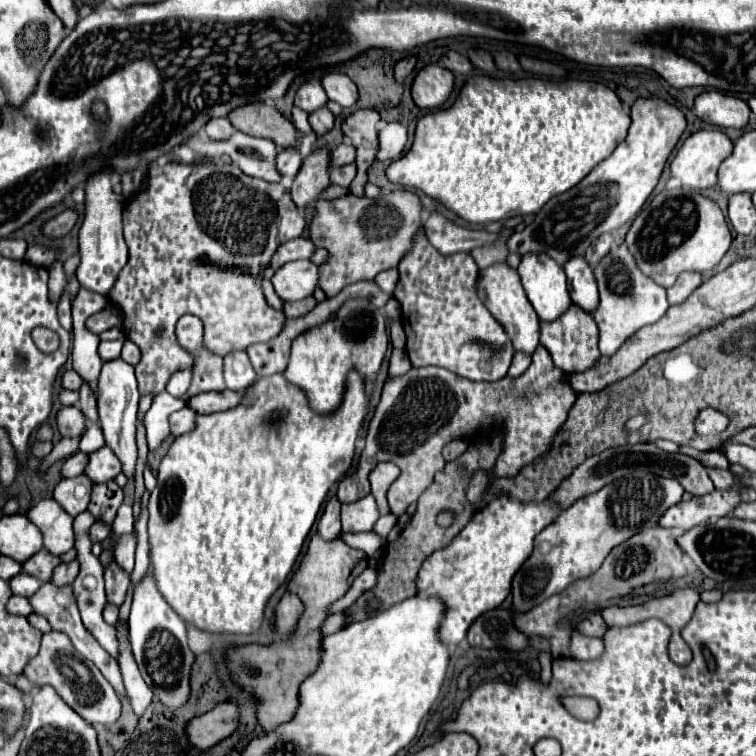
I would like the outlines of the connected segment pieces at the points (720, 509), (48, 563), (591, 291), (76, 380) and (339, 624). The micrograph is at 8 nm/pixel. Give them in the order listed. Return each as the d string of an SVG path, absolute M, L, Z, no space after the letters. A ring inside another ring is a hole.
M735 476L735 486L731 490L713 490L711 494L693 498L689 502L679 502L671 506L659 520L659 526L663 528L679 528L679 530L691 530L693 526L705 524L707 520L717 520L723 516L729 516L735 506L739 504L739 488L741 480Z
M45 548L41 552L37 552L35 556L31 556L27 562L23 562L23 570L31 576L35 576L39 582L49 582L53 576L55 566L61 564L59 556L53 556L51 552L47 552Z
M571 258L565 264L569 294L575 306L581 310L587 310L587 314L593 314L599 306L599 294L597 294L597 282L593 276L593 270L585 262L585 258Z
M67 370L67 372L63 374L61 384L63 384L65 390L79 390L79 388L83 386L83 380L81 380L81 376L79 376L75 370Z
M341 610L341 612L335 612L327 618L327 622L323 624L323 634L329 636L333 632L339 632L341 628L347 626L347 610Z

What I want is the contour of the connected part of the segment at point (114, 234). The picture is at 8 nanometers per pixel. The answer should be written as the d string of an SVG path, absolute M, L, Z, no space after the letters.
M101 172L91 176L85 186L85 218L79 230L79 256L81 264L77 268L77 280L83 288L107 296L127 264L127 246L121 230L121 214L123 214L123 196L113 194L111 190L111 172Z

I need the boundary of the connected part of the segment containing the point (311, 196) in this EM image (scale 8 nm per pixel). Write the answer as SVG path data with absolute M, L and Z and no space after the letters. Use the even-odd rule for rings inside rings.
M315 150L303 160L303 166L291 186L291 198L303 212L309 204L319 200L321 192L327 186L329 186L329 152Z

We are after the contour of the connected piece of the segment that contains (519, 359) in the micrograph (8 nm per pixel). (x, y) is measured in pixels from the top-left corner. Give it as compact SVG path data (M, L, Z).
M515 354L513 356L513 362L511 362L511 368L509 368L509 376L511 378L517 378L517 376L521 376L525 370L527 370L527 366L531 364L531 358L527 356L527 354Z

